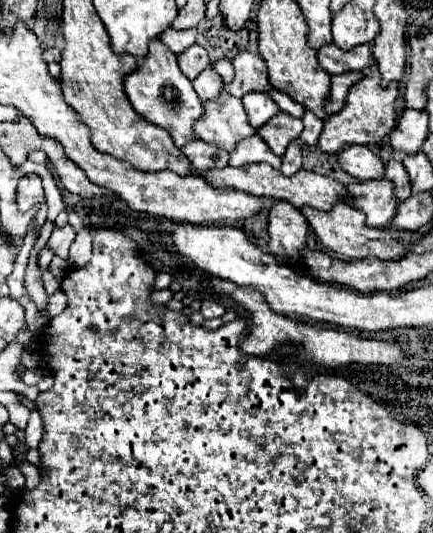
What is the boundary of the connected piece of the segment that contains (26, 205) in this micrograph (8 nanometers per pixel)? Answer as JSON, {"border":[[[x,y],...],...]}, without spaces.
{"border":[[[25,175],[17,187],[17,207],[19,211],[29,211],[43,201],[43,185],[39,175]]]}

